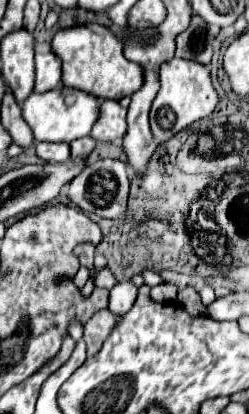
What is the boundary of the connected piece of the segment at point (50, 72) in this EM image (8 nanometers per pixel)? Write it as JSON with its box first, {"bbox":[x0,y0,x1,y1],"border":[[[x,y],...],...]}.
{"bbox":[35,52,61,92],"border":[[[55,52],[35,54],[35,72],[35,92],[47,92],[61,84],[61,60],[55,56]]]}

